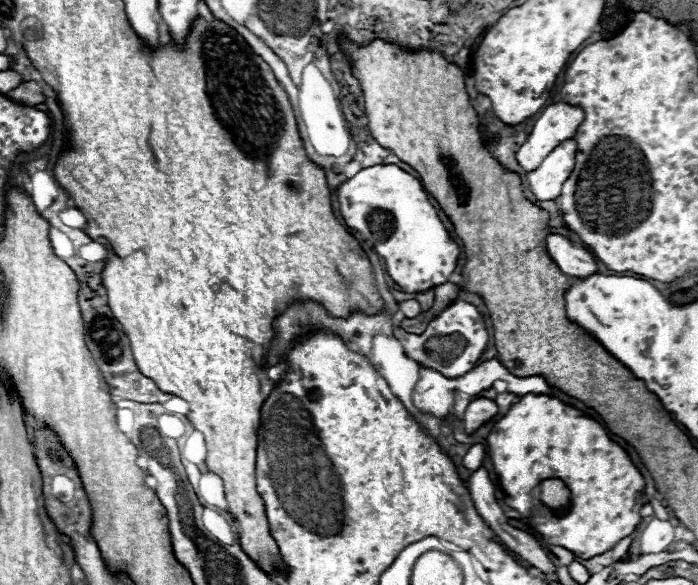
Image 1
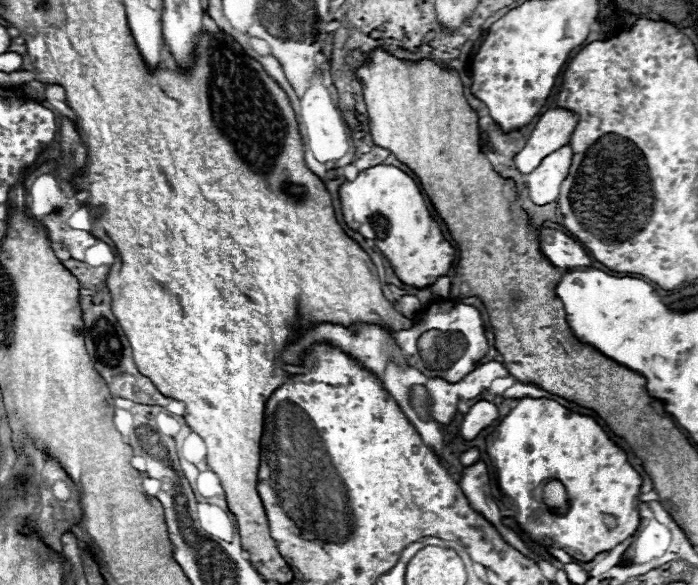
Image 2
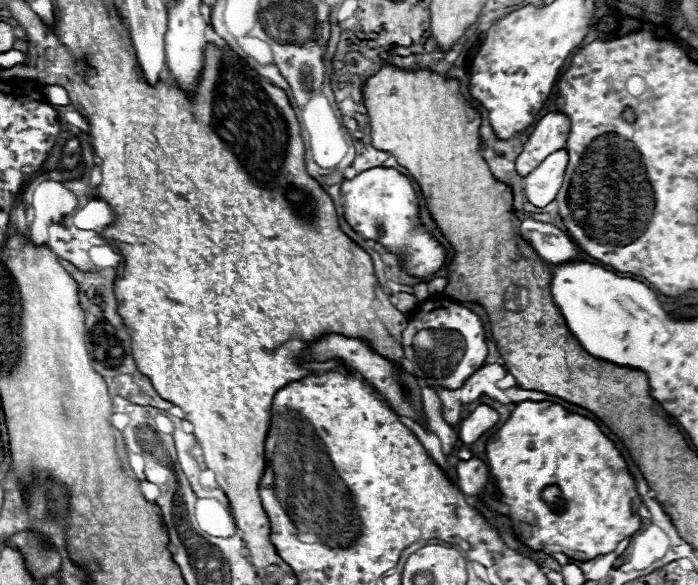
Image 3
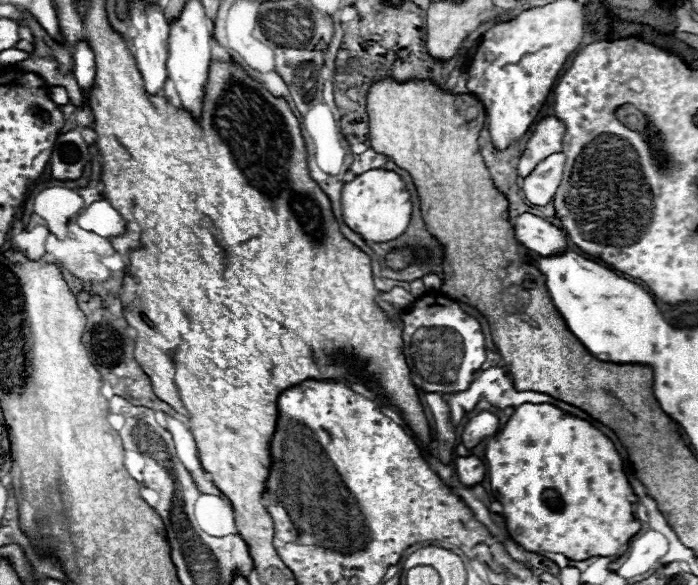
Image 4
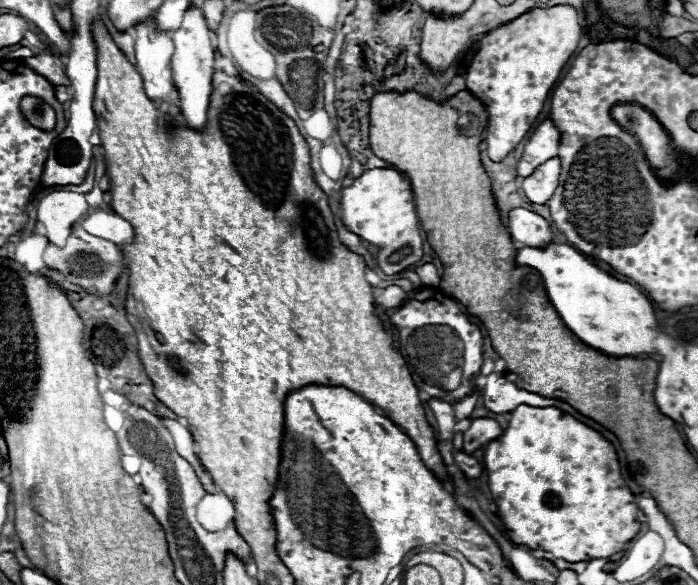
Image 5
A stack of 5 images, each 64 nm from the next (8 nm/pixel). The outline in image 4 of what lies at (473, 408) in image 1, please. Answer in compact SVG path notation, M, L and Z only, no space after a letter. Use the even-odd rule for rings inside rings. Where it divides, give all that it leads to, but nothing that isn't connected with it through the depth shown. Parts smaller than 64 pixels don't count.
M522 404L514 408L514 414L506 426L500 432L498 430L498 418L490 412L480 412L464 426L460 438L462 444L470 450L484 438L492 436L486 442L488 478L492 490L498 494L498 502L504 506L502 516L506 520L508 534L516 544L522 544L522 548L532 552L544 550L564 554L570 560L586 560L592 556L616 556L620 546L640 530L640 520L634 516L638 498L622 470L622 458L616 452L612 440L608 440L590 422L570 416L552 404ZM548 488L558 492L564 504L560 510L550 510L544 502L542 494Z

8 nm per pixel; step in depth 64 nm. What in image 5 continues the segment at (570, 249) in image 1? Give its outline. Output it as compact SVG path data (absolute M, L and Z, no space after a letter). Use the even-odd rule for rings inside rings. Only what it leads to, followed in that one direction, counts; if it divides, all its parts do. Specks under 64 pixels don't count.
M514 208L506 218L506 226L512 240L518 244L542 246L554 240L550 222L526 208Z

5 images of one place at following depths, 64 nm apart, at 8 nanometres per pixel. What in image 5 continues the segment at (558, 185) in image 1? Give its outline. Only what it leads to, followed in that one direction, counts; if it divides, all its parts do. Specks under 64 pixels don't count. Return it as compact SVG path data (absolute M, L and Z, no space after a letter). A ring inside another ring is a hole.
M550 158L548 162L540 164L528 178L522 180L522 192L524 196L534 204L546 204L554 190L558 188L560 178L560 160Z

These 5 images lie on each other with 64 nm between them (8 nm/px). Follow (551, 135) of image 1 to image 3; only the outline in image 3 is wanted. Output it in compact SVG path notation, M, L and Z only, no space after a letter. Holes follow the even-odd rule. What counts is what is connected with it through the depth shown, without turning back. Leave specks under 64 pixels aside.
M550 112L540 118L524 144L522 154L516 158L516 172L520 176L528 176L546 156L566 146L566 138L570 132L570 120L560 112Z

